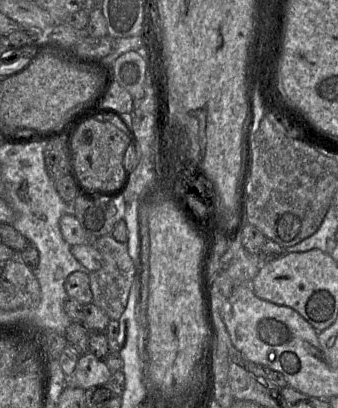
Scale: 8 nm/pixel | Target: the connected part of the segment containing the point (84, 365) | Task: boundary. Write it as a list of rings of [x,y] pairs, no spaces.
[[[88,352],[79,357],[71,376],[66,376],[66,386],[89,389],[90,387],[107,383],[112,372],[104,360]]]

